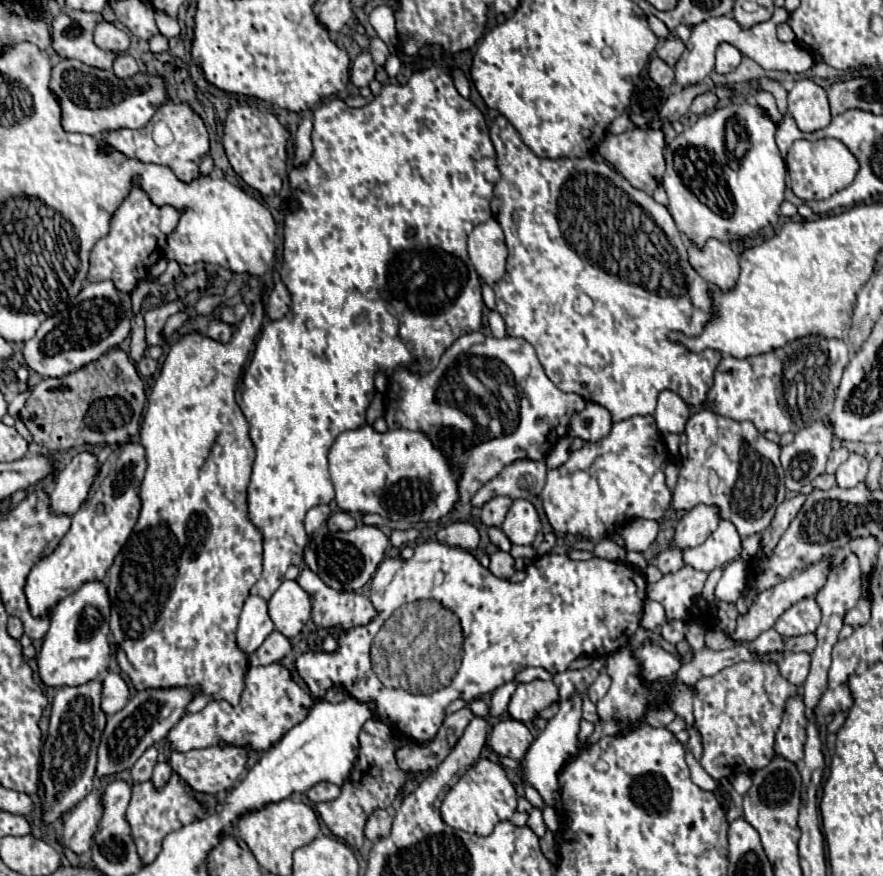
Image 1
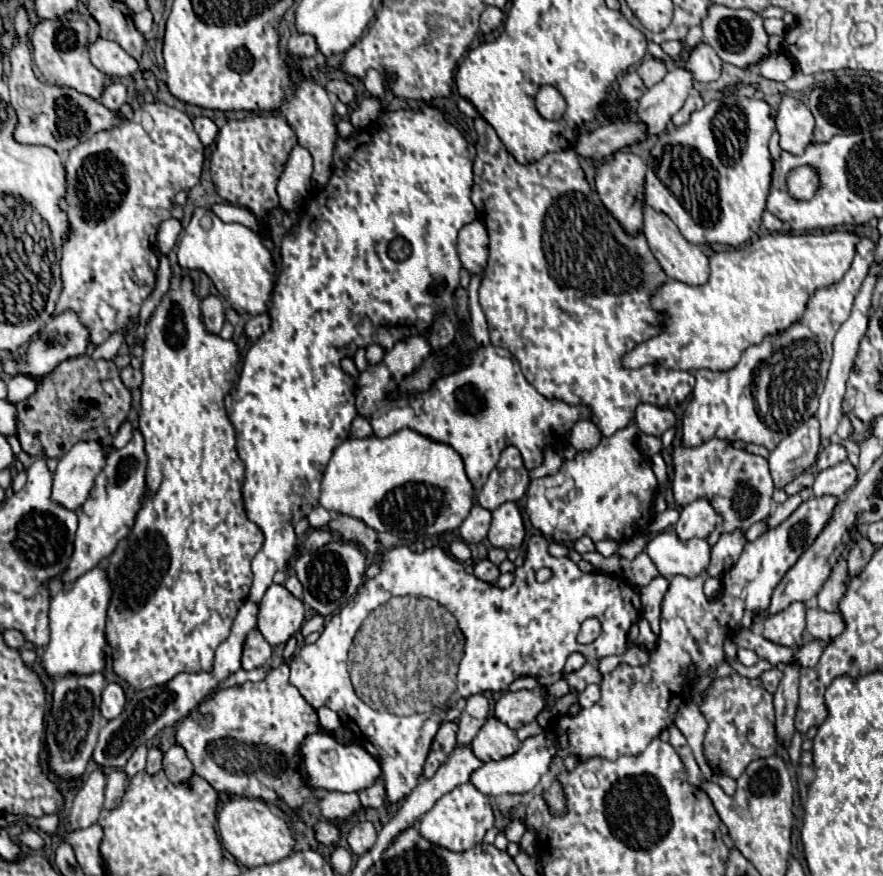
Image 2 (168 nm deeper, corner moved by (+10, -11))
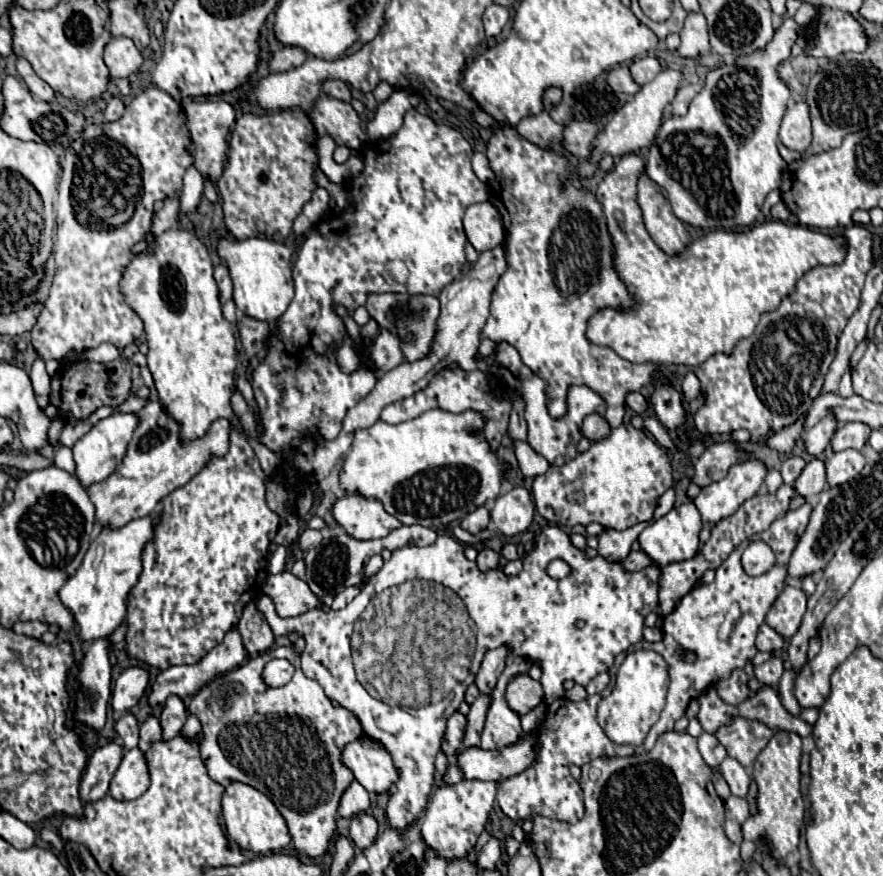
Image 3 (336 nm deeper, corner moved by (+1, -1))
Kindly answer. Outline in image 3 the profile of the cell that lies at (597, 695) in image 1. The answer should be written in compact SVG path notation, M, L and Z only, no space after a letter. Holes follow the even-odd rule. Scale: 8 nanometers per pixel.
M601 672L599 676L595 676L595 678L585 686L585 690L587 690L587 694L599 694L599 692L603 692L603 690L607 688L607 684L609 684L609 674L607 674L607 672Z

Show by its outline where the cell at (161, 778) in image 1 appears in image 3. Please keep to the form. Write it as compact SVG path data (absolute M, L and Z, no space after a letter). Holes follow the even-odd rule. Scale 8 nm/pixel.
M171 694L171 696L165 700L163 708L161 708L159 720L161 720L161 728L163 728L163 740L169 740L169 738L177 736L177 734L181 732L185 720L187 720L185 702L183 702L179 696Z

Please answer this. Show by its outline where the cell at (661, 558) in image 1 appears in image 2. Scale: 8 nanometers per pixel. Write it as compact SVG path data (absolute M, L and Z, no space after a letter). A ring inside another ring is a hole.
M646 552L638 554L634 560L625 558L620 559L620 566L624 572L624 578L632 584L632 586L646 586L650 584L654 578L660 576L656 564L650 560L650 556Z

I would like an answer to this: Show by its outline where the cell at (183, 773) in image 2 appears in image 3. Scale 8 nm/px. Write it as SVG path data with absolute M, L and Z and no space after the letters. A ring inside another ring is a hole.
M189 714L185 726L183 726L180 733L187 734L187 736L191 736L191 734L195 736L195 734L201 732L201 728L201 723L197 717L193 714Z

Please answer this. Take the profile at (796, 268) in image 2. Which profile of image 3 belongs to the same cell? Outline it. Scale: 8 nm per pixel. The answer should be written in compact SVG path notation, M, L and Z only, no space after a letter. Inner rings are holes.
M627 154L601 180L595 192L595 198L599 200L607 218L607 230L613 242L613 268L623 280L633 306L629 310L603 308L595 312L587 322L585 336L593 344L609 346L623 360L635 364L655 362L659 366L699 366L705 362L705 358L717 352L727 354L741 338L753 334L757 318L761 318L765 310L775 310L781 298L793 290L797 278L801 278L805 270L811 270L817 264L841 262L841 258L845 258L845 242L841 242L841 238L831 238L799 224L787 226L779 220L755 224L743 232L707 232L705 236L691 240L681 254L669 256L651 240L641 222L641 210L637 206L637 178L641 170L645 170L643 160L637 154Z

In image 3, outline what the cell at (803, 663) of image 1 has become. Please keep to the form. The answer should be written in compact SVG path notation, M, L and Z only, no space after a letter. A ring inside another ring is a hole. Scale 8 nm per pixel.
M771 656L767 662L763 662L761 666L755 668L755 678L767 686L775 686L779 682L781 674L783 674L783 660L777 656Z

